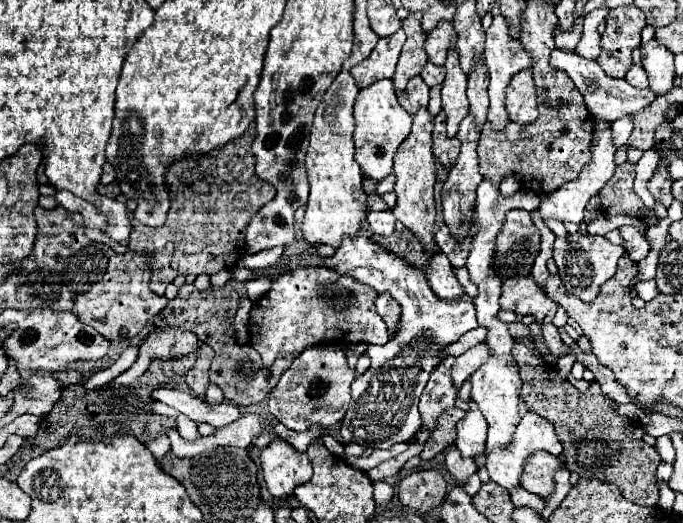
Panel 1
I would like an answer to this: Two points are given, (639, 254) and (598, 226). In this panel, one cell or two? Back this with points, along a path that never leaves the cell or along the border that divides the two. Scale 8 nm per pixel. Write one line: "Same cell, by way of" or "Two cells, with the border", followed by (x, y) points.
Two cells, with the border (619, 229), (622, 226), (627, 225), (635, 226), (635, 228), (639, 229), (643, 233), (643, 235), (646, 235)

